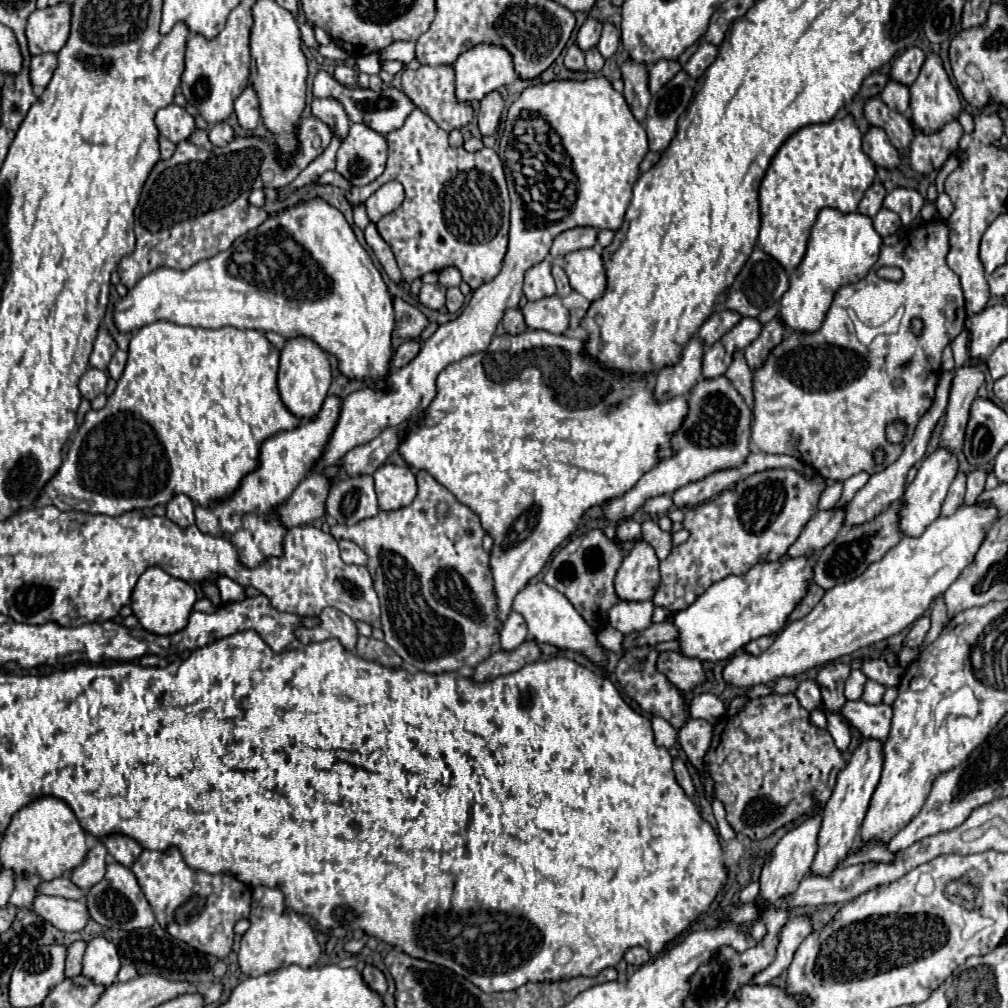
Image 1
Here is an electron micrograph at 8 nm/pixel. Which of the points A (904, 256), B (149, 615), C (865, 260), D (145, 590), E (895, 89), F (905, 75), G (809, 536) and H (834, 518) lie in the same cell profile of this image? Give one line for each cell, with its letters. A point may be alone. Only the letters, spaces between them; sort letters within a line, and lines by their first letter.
A
B D
C
E
F
G H

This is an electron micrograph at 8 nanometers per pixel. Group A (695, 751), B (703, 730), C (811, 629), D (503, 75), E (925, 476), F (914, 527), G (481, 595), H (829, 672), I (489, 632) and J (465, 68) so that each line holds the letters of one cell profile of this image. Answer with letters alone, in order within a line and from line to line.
A B
C
D J
E F
G I
H

